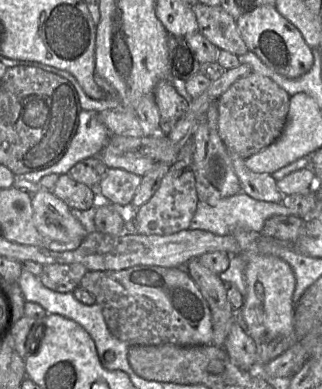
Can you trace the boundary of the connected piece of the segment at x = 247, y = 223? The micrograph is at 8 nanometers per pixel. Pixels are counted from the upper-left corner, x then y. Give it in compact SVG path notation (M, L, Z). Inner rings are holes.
M244 192L220 199L216 204L199 202L192 217L190 228L208 231L216 235L229 235L236 230L262 231L266 220L273 216L292 215L291 211L282 203L272 203L256 200Z

